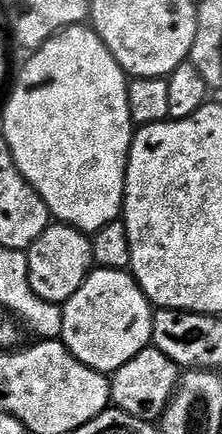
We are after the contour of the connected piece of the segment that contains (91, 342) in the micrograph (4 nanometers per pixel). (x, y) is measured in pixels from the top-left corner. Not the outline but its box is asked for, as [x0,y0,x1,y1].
[59,268,154,372]

